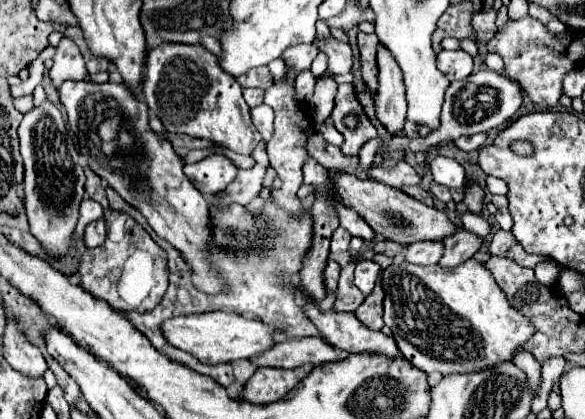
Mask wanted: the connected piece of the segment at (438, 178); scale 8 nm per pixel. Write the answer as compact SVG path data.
M436 156L430 162L430 172L434 176L436 184L444 184L448 188L452 188L454 192L454 202L460 202L464 198L462 194L462 180L464 180L464 168L448 156Z

